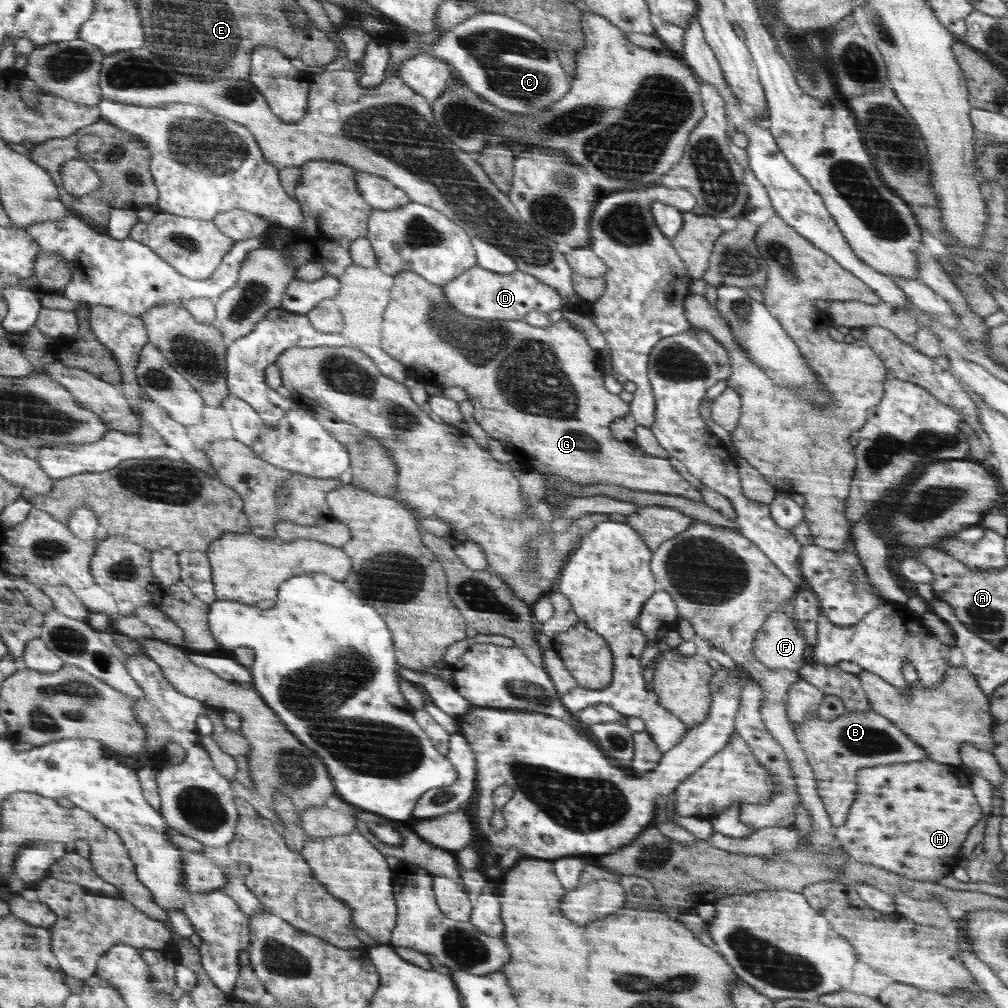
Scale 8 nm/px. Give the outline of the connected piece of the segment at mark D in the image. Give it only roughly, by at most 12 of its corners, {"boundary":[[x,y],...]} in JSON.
{"boundary":[[477,264],[442,287],[450,306],[483,320],[521,320],[565,303],[518,268]]}

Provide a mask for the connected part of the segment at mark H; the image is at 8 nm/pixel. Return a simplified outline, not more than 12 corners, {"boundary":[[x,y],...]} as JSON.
{"boundary":[[869,766],[856,862],[938,882],[983,818],[960,766]]}

